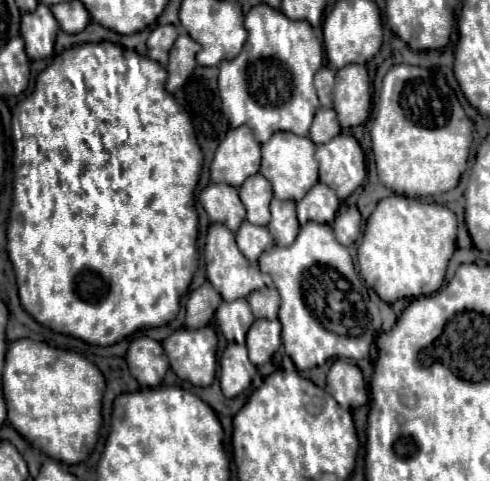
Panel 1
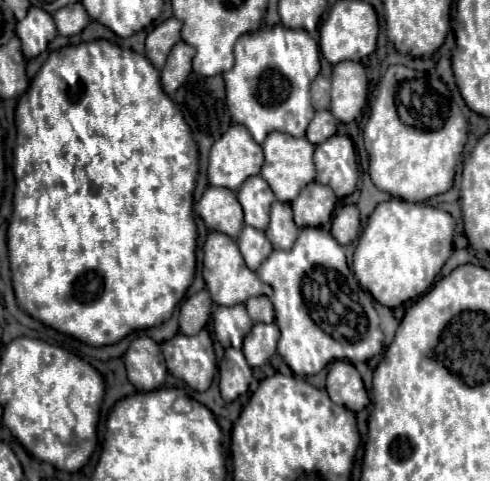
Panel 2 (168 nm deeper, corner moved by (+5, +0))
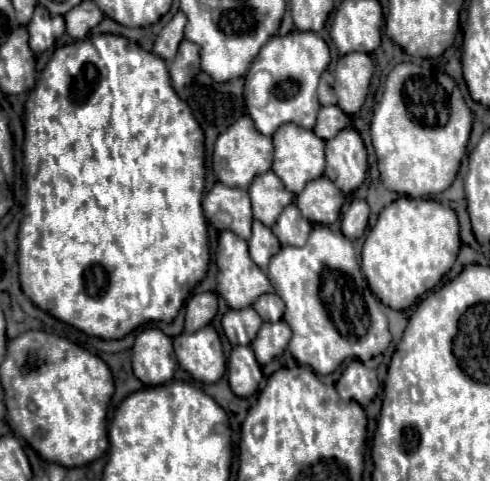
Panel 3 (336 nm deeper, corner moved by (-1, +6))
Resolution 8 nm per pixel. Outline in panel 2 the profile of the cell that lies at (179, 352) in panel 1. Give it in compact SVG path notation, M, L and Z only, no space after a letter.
M205 329L197 335L177 333L161 343L167 369L195 391L207 391L215 375L215 351Z

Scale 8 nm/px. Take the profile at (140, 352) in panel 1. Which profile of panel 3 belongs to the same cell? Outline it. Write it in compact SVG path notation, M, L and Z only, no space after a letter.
M145 329L133 345L133 373L145 385L161 385L173 379L177 361L173 341L161 329Z

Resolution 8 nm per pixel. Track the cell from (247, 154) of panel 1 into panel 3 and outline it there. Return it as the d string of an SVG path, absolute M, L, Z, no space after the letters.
M249 115L237 119L225 133L219 135L215 143L213 171L223 185L247 189L259 173L267 173L271 169L271 163L273 163L273 141L271 137L263 137L263 133L255 129L255 123L251 121Z

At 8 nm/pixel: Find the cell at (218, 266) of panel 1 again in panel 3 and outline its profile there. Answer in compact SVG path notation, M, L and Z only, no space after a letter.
M223 231L219 235L219 249L217 249L217 257L215 263L219 267L217 273L217 293L227 301L227 305L231 309L243 309L243 307L251 307L259 295L263 293L273 293L273 287L267 279L267 275L251 261L249 251L247 251L247 241L243 241L241 237L237 237L231 231Z

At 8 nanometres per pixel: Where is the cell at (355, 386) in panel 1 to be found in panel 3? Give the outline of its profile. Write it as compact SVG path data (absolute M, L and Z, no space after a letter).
M351 361L335 387L345 403L357 401L361 407L367 407L379 391L379 379L377 373L365 367L361 361Z

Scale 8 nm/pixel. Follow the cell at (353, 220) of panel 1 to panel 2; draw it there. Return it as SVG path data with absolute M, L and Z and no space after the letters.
M341 205L333 215L333 227L331 235L341 245L349 245L359 237L359 211L355 205Z

